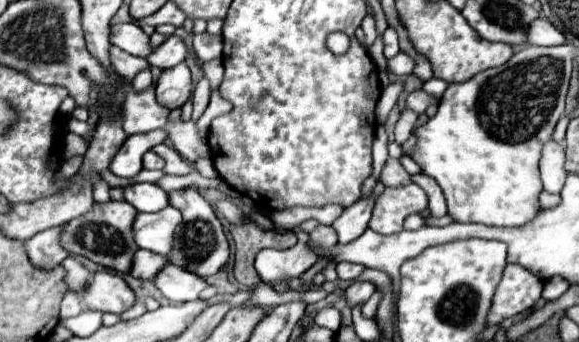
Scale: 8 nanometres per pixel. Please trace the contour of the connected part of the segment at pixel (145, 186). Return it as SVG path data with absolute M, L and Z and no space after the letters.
M140 183L124 187L124 199L134 205L136 211L144 213L156 213L168 205L168 195L152 183Z

